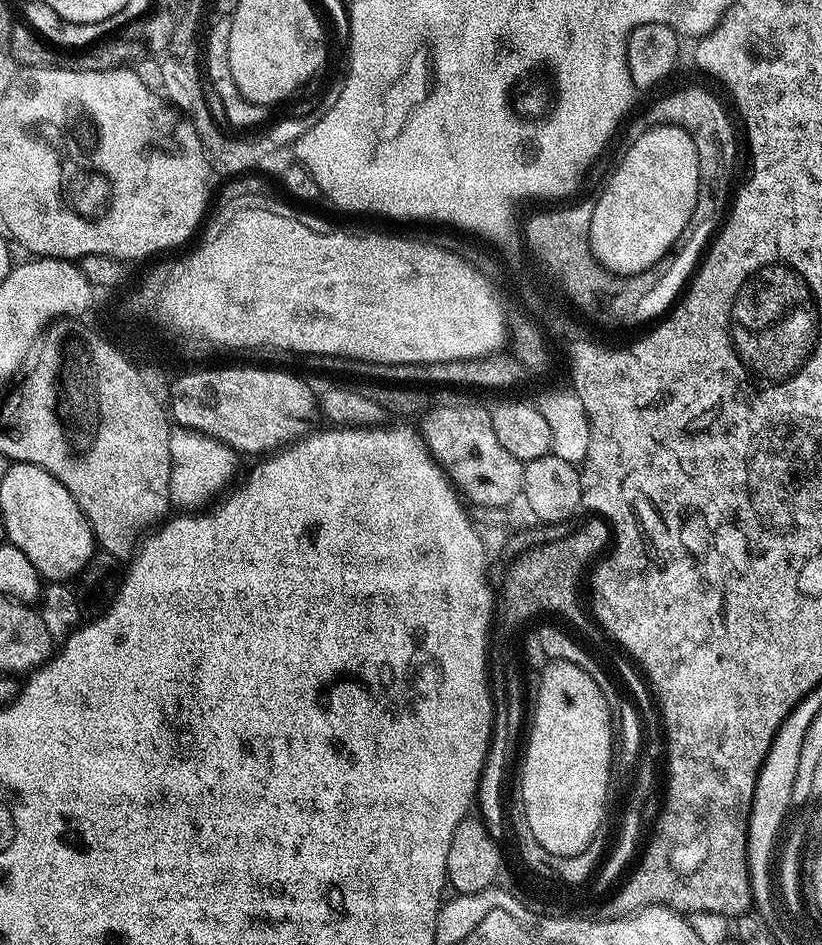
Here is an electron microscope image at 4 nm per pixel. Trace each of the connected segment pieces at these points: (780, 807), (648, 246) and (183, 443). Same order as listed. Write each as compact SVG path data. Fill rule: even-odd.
M784 744L771 745L764 764L760 767L758 782L754 786L752 813L748 819L748 873L752 883L752 899L756 901L754 908L757 913L765 909L768 849L770 846L777 846L782 825L789 815L787 814L788 808L793 807L794 774L798 774L798 770L802 767L802 757L794 756L794 754L797 754L796 750L786 752Z
M666 125L649 127L645 131L625 150L616 173L609 178L608 185L604 188L604 193L595 197L593 220L590 222L589 246L592 248L593 255L600 252L600 260L604 260L604 264L608 264L611 268L620 268L620 272L636 272L636 268L644 268L647 264L652 264L652 260L656 260L656 256L660 256L664 248L669 248L668 244L672 246L672 236L681 233L684 220L688 220L688 208L692 208L692 196L696 196L696 151L692 148L692 140L688 140L684 132L676 132L676 128Z
M176 430L168 437L172 473L170 474L170 494L173 505L181 504L184 510L200 510L211 496L219 497L224 487L232 480L236 472L237 453L227 444L213 436L203 436L201 432Z

